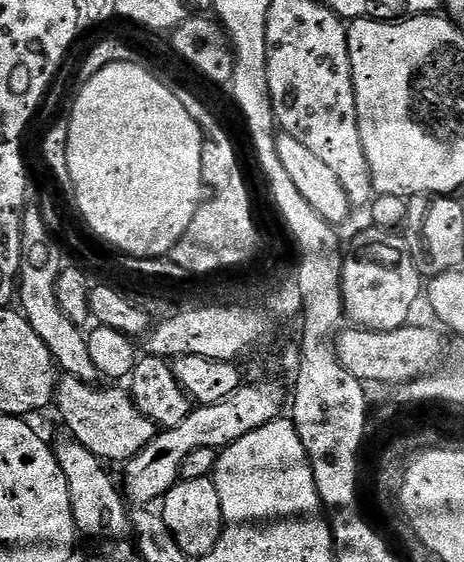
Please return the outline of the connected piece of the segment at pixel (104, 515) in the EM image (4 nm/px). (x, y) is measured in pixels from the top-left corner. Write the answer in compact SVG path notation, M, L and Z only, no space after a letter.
M63 434L59 441L54 441L53 451L65 474L69 486L69 502L73 510L75 527L87 536L104 536L107 540L119 540L131 532L131 518L128 509L123 509L125 496L120 485L107 473L108 465L93 450L85 450L81 442L70 435Z

